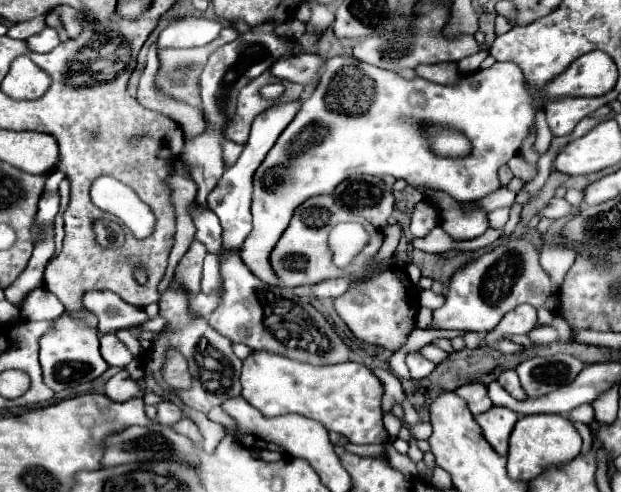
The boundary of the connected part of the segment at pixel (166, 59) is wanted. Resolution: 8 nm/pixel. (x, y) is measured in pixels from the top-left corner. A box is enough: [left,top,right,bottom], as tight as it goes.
[156,27,239,108]

